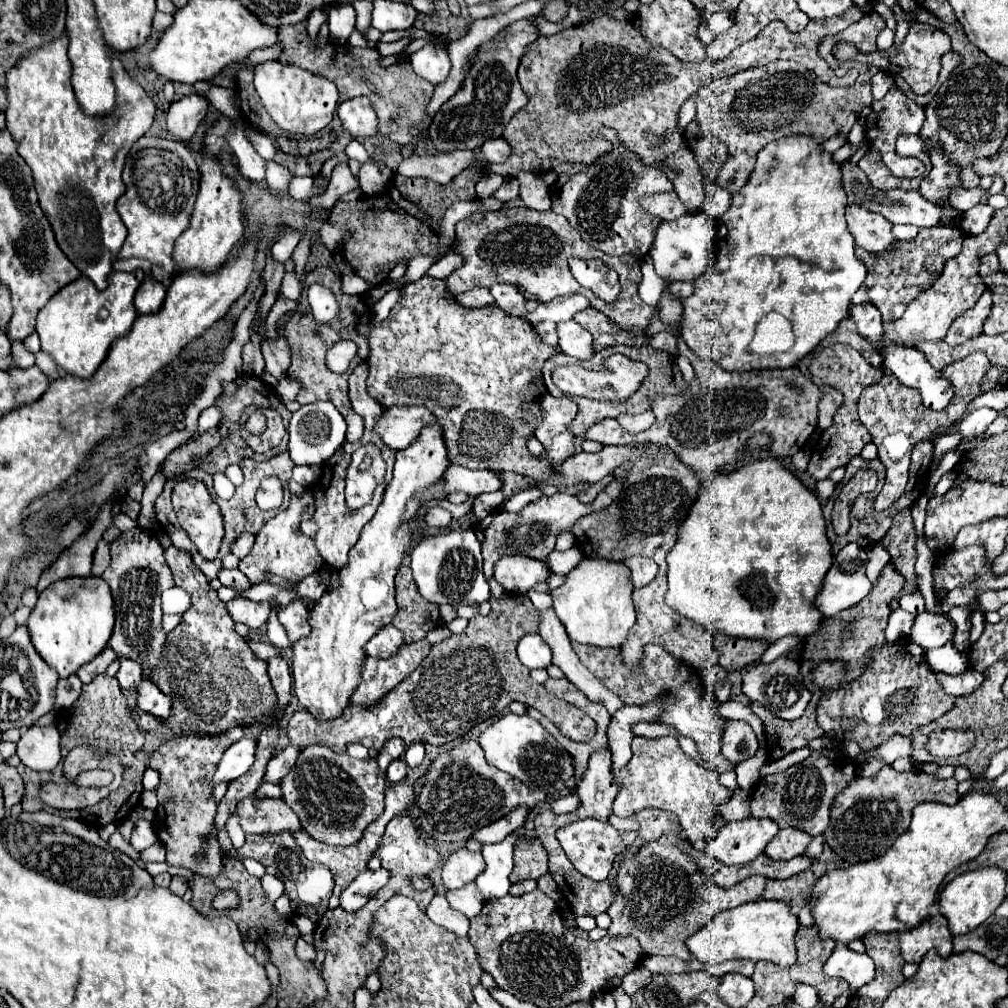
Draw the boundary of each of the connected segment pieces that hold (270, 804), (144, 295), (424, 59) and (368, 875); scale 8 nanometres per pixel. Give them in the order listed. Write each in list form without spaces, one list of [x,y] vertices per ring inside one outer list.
[[[255,793],[239,801],[237,813],[241,817],[241,827],[245,833],[279,833],[279,831],[297,831],[301,829],[299,817],[293,809],[275,797],[257,797]]]
[[[147,277],[135,293],[135,307],[139,313],[157,313],[163,305],[167,287],[151,277]]]
[[[433,43],[423,45],[419,51],[415,51],[409,57],[409,61],[411,61],[415,73],[421,75],[423,79],[427,79],[433,85],[443,83],[449,75],[449,69],[451,69],[447,49],[443,49],[439,45],[433,45]]]
[[[363,871],[359,873],[353,883],[341,893],[341,909],[345,911],[359,911],[369,899],[377,895],[377,891],[387,883],[389,871]]]

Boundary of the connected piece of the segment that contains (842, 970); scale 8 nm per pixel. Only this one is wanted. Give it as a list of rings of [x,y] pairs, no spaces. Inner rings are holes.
[[[837,945],[833,955],[825,961],[823,971],[831,977],[841,977],[849,983],[851,991],[867,985],[875,975],[875,963],[865,953],[855,953],[845,945]]]

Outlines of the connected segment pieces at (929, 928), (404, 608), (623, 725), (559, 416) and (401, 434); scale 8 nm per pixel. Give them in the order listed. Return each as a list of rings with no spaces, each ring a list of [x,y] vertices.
[[[935,913],[927,921],[923,921],[919,927],[899,933],[901,957],[907,963],[919,963],[929,949],[937,949],[941,957],[947,957],[953,953],[951,939],[953,935],[947,929],[947,919]]]
[[[401,565],[395,577],[395,587],[399,611],[393,625],[405,633],[405,643],[419,641],[439,625],[439,605],[429,603],[419,595],[409,565]]]
[[[659,705],[651,707],[621,707],[609,725],[609,747],[615,757],[615,769],[623,769],[631,759],[631,725],[639,721],[657,721],[661,713]]]
[[[543,395],[541,399],[541,423],[535,429],[535,437],[543,443],[545,455],[539,459],[545,459],[549,467],[561,465],[567,457],[573,455],[573,439],[575,435],[567,431],[567,425],[575,417],[575,403],[569,397],[555,399],[553,395]]]
[[[393,407],[383,411],[375,433],[381,435],[385,445],[399,451],[409,447],[427,425],[439,425],[439,419],[427,407]]]

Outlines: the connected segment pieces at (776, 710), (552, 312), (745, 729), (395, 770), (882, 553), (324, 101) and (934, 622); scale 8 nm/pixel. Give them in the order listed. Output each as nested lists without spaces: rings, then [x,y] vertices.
[[[785,655],[779,657],[777,661],[769,663],[769,665],[759,663],[759,665],[751,667],[743,677],[743,693],[751,701],[761,703],[773,715],[777,715],[781,719],[787,719],[787,721],[793,721],[793,719],[801,717],[809,699],[811,699],[811,693],[805,689],[805,685],[799,679],[799,663],[787,659]]]
[[[563,295],[563,297],[555,297],[549,303],[539,303],[535,311],[529,311],[523,317],[523,321],[527,321],[529,325],[541,323],[541,321],[559,323],[559,321],[571,319],[577,311],[581,311],[581,309],[585,309],[589,305],[591,303],[583,295]]]
[[[729,721],[723,735],[723,757],[737,765],[757,753],[757,737],[749,723],[745,721]]]
[[[397,759],[397,761],[393,761],[393,763],[387,767],[387,779],[389,779],[389,781],[401,781],[401,779],[405,779],[405,777],[407,777],[407,765],[405,765],[405,761]]]
[[[875,543],[867,549],[867,555],[869,555],[869,563],[867,563],[867,577],[869,581],[875,585],[879,581],[879,573],[881,569],[889,563],[889,553],[887,549],[883,549],[881,543]]]
[[[265,61],[255,65],[254,85],[273,121],[293,135],[315,135],[325,129],[339,105],[333,81],[281,61]]]
[[[919,613],[911,627],[911,639],[913,643],[919,643],[925,649],[941,647],[947,643],[955,633],[955,625],[945,617],[937,613]]]

